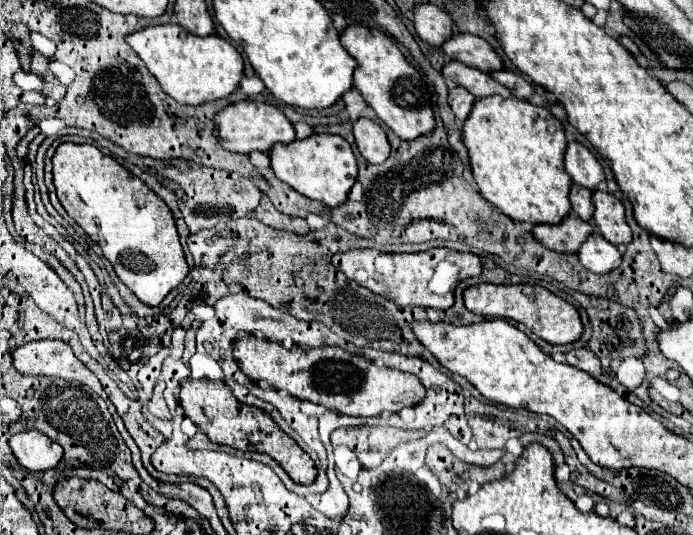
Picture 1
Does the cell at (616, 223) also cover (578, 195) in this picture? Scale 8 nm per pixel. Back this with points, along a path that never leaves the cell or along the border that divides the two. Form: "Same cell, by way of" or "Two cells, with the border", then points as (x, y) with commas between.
Two cells, with the border (591, 221), (592, 216), (594, 215), (594, 205), (591, 203), (593, 191)

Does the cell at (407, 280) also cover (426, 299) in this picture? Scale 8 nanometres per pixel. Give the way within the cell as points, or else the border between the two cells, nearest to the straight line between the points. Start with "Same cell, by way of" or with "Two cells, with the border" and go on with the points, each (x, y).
Same cell, by way of (412, 295)

